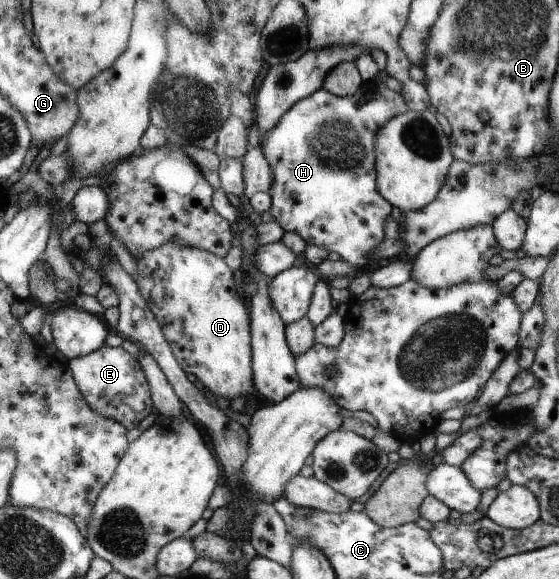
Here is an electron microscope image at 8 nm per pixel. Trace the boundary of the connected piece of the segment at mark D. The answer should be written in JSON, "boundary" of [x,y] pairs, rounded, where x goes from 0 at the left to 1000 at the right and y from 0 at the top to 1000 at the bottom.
{"boundary":[[[311,416],[275,434],[256,437],[254,447],[238,446],[247,456],[243,487],[250,508],[286,558],[322,636],[333,646],[352,649],[377,684],[397,684],[419,701],[438,693],[458,670],[453,649],[453,601],[447,601],[449,539],[444,539],[440,525],[433,522],[419,491],[415,466],[404,459],[404,453],[367,432],[322,425]]]}

